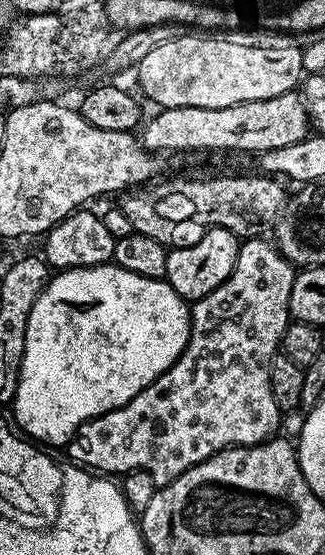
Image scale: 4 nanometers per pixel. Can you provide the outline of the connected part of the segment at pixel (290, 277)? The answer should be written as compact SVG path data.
M246 239L239 244L236 267L232 267L232 275L228 279L224 279L224 283L220 283L220 287L216 287L216 291L204 295L190 305L190 338L180 355L180 359L176 359L176 363L172 363L172 367L168 367L168 371L164 371L164 375L156 378L148 388L140 391L140 395L136 395L136 399L132 399L124 407L108 411L103 417L94 417L81 425L74 440L68 446L68 452L71 455L69 458L73 462L85 467L87 470L97 471L102 475L114 475L110 473L125 475L131 473L133 469L143 469L152 474L155 483L161 487L172 479L176 479L184 471L196 467L204 459L216 455L222 449L234 446L258 445L262 441L267 441L274 437L279 432L280 410L276 399L272 399L270 364L275 353L279 352L282 336L287 325L291 324L292 321L290 316L290 296L292 295L292 283L294 282L296 269L295 266L291 265L290 260L278 250L277 244L267 241L266 239Z

